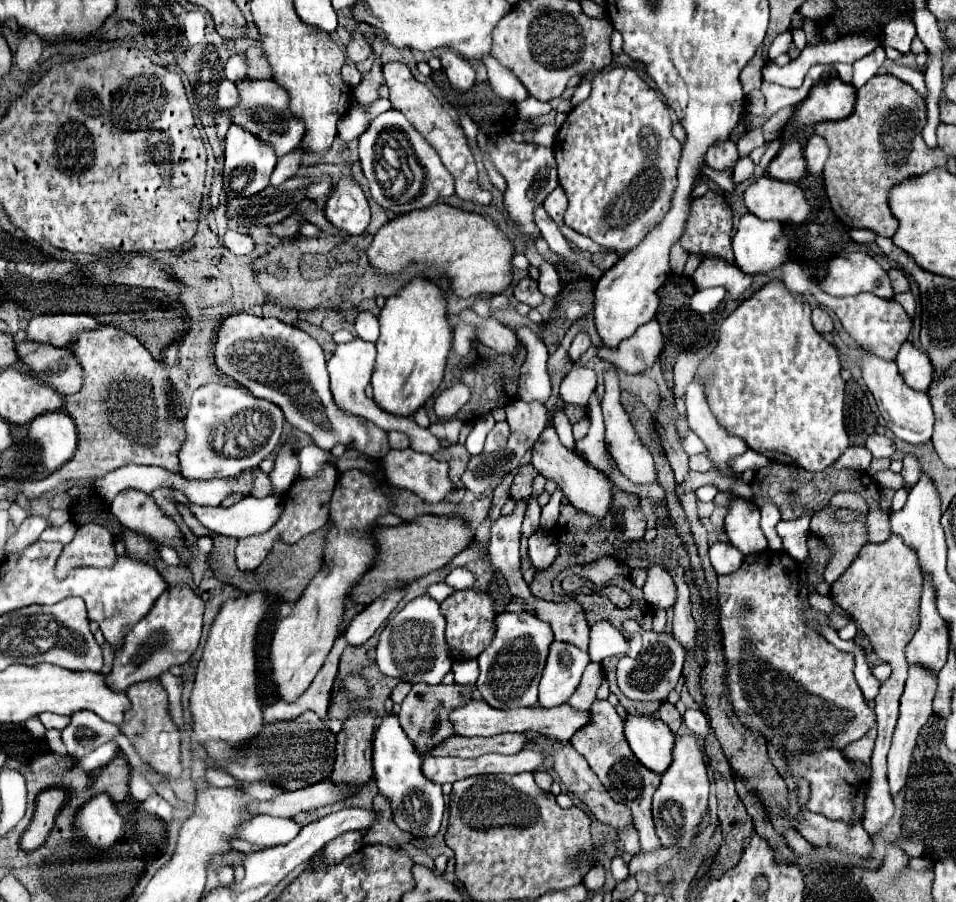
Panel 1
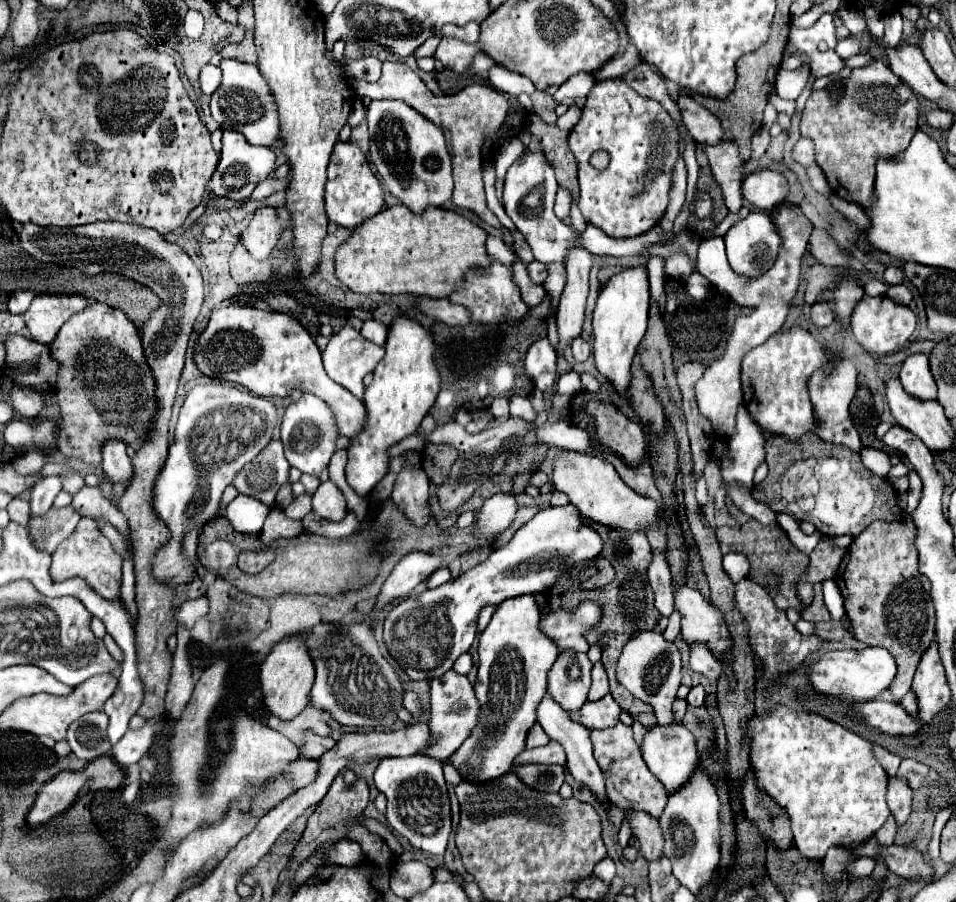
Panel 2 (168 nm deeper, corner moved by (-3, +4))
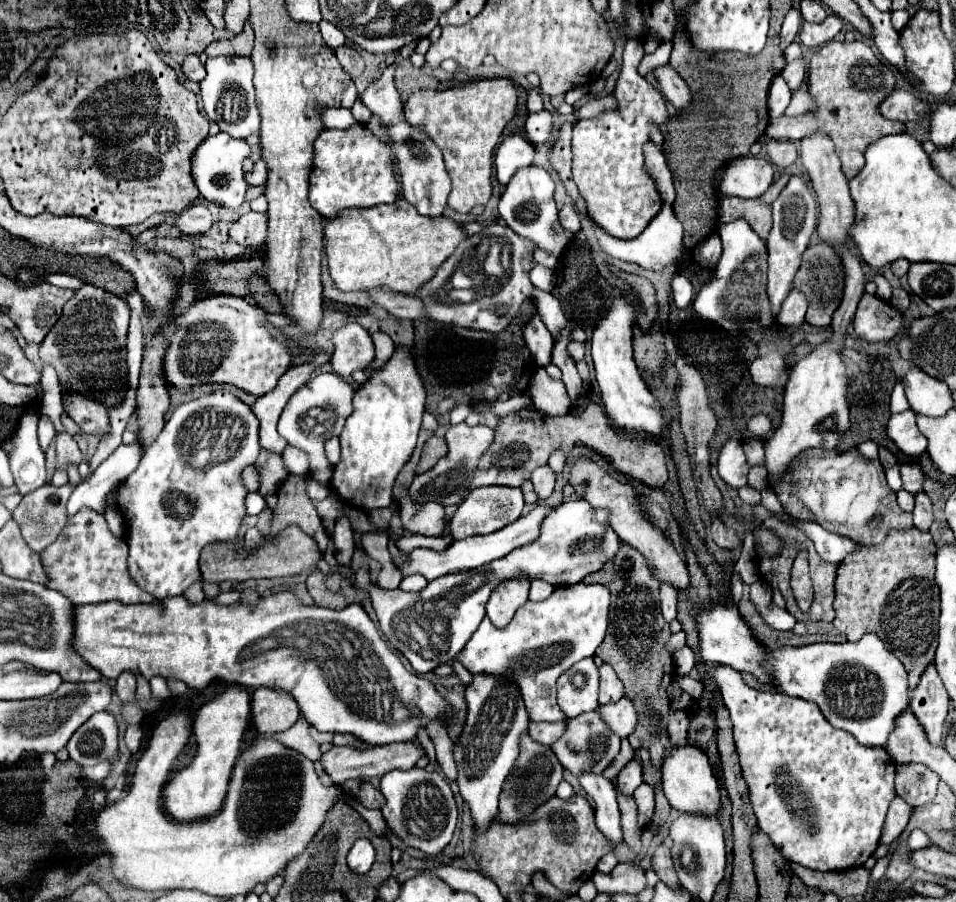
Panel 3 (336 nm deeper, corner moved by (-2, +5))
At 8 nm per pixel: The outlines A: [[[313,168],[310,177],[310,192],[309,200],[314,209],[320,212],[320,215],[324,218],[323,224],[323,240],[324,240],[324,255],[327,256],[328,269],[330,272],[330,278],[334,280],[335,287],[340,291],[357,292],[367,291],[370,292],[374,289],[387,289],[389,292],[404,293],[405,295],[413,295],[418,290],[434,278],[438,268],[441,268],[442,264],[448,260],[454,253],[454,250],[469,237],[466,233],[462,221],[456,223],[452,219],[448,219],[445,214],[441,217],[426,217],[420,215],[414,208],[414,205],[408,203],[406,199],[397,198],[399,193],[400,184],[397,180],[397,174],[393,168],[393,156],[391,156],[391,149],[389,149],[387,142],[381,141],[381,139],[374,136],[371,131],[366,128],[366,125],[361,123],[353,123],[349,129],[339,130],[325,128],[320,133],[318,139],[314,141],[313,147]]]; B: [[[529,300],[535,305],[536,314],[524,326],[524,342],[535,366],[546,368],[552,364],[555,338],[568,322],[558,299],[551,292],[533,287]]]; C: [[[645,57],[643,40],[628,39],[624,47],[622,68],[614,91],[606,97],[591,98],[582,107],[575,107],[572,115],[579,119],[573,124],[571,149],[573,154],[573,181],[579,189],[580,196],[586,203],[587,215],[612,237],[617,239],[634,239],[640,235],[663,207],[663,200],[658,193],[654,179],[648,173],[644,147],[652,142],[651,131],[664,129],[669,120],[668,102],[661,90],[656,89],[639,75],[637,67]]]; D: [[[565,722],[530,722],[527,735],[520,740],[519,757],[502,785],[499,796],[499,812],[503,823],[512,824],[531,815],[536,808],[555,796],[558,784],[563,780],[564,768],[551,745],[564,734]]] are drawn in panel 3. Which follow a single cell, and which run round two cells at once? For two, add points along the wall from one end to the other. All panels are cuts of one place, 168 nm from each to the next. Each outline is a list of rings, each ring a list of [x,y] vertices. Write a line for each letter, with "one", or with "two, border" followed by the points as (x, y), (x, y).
A: two, border (397, 198), (391, 203), (382, 203), (368, 207), (344, 208), (334, 218), (324, 220)
B: two, border (536, 313), (545, 326), (554, 338)
C: two, border (611, 93), (615, 103), (614, 108), (602, 110), (591, 117), (579, 119)
D: two, border (527, 735), (542, 744), (550, 746)

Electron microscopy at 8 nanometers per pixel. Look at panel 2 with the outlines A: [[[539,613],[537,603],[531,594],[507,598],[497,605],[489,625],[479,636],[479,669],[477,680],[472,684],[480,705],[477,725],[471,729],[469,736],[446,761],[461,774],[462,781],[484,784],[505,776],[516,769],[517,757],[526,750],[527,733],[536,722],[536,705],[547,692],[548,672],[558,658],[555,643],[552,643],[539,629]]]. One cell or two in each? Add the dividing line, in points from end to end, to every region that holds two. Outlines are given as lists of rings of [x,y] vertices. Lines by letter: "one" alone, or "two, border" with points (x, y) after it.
A: one

